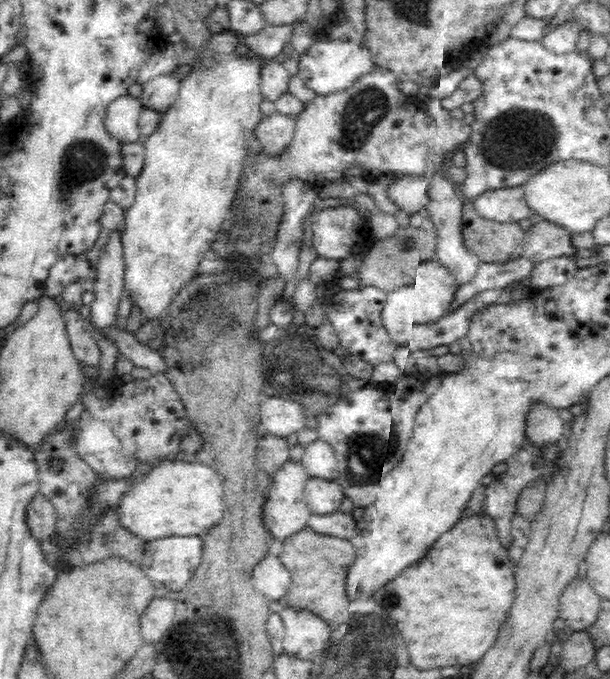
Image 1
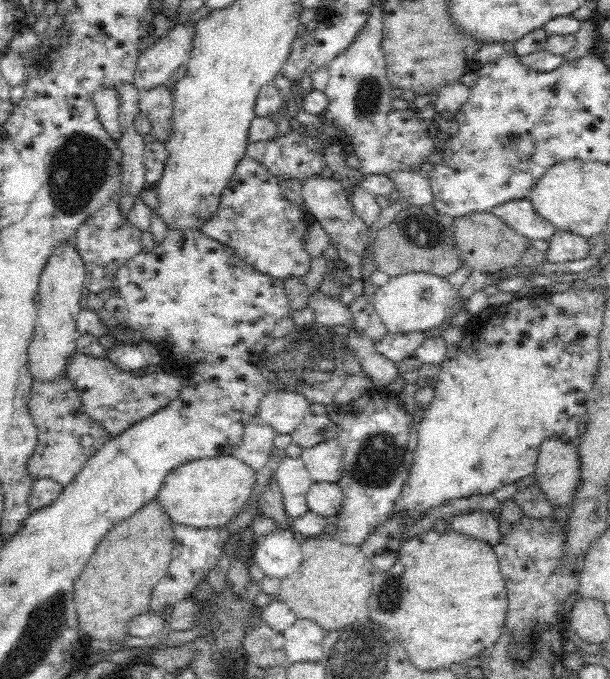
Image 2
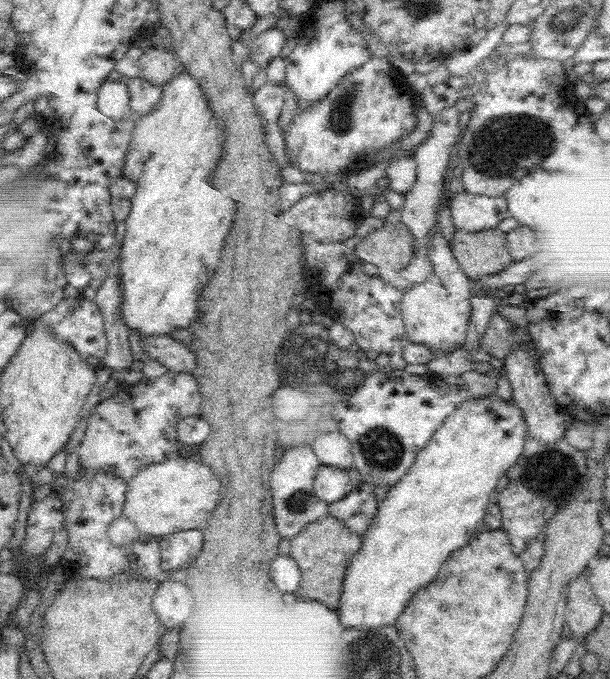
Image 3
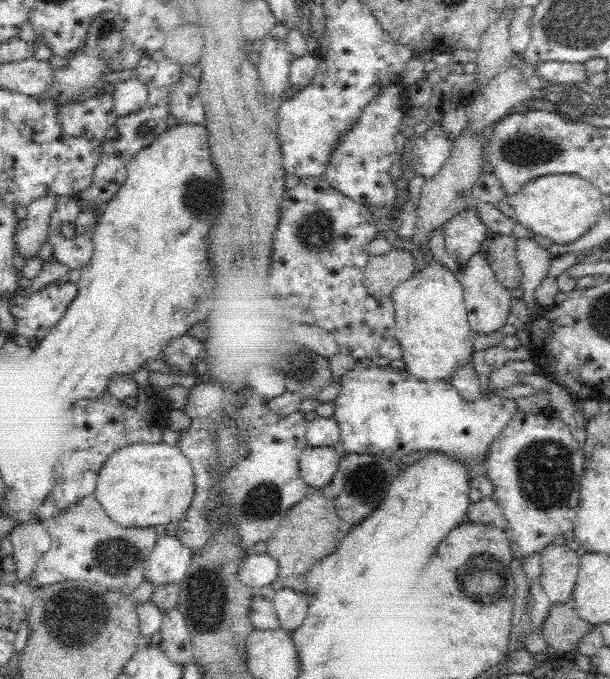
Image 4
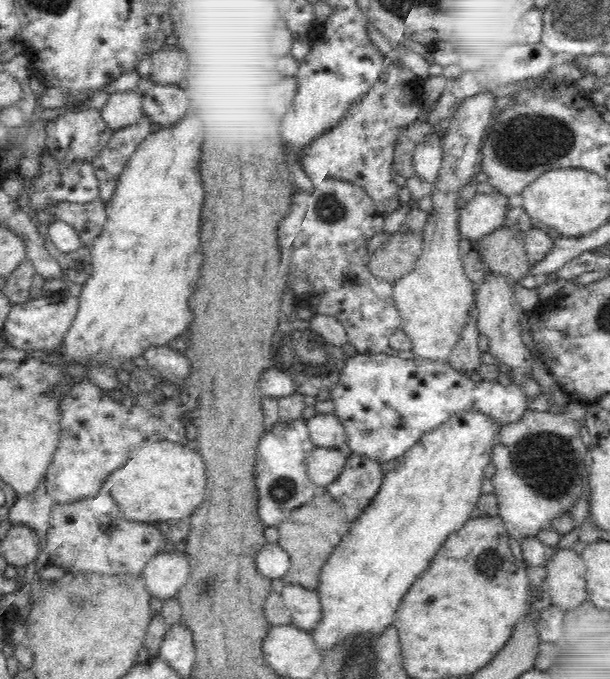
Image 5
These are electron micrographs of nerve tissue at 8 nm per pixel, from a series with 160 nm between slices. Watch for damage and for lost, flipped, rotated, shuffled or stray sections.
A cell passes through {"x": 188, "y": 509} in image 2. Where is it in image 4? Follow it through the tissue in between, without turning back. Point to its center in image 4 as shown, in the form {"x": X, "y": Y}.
{"x": 135, "y": 489}

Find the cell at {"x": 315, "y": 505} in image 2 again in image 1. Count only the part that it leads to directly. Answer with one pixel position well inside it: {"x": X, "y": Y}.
{"x": 323, "y": 496}

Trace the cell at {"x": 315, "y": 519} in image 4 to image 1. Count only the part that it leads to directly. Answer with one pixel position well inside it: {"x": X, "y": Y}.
{"x": 318, "y": 564}

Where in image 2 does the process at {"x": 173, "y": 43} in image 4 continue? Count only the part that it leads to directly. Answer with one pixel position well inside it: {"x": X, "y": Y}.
{"x": 157, "y": 105}

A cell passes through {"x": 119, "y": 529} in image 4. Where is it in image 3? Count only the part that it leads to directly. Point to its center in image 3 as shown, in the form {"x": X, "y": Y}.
{"x": 96, "y": 500}

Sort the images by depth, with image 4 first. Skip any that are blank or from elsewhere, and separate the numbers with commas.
4, 5, 3, 1, 2

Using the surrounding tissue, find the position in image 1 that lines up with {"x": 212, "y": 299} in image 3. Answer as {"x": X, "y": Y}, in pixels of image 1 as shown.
{"x": 198, "y": 304}

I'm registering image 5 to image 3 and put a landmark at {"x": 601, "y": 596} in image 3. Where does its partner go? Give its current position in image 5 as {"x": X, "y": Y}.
{"x": 594, "y": 583}

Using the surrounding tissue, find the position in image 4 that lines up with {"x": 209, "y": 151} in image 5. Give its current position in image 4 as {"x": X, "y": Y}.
{"x": 214, "y": 143}

